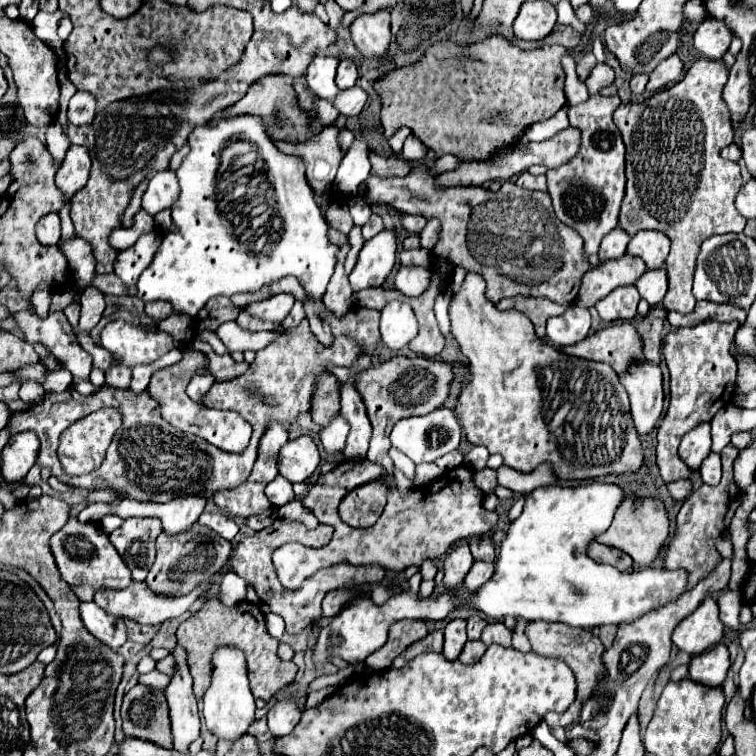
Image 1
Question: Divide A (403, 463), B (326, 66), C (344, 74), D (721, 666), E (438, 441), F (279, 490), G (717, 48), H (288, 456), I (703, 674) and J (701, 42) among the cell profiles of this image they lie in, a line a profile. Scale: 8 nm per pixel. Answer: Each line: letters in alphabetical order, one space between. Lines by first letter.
A
B
C
D I
E
F
G J
H

